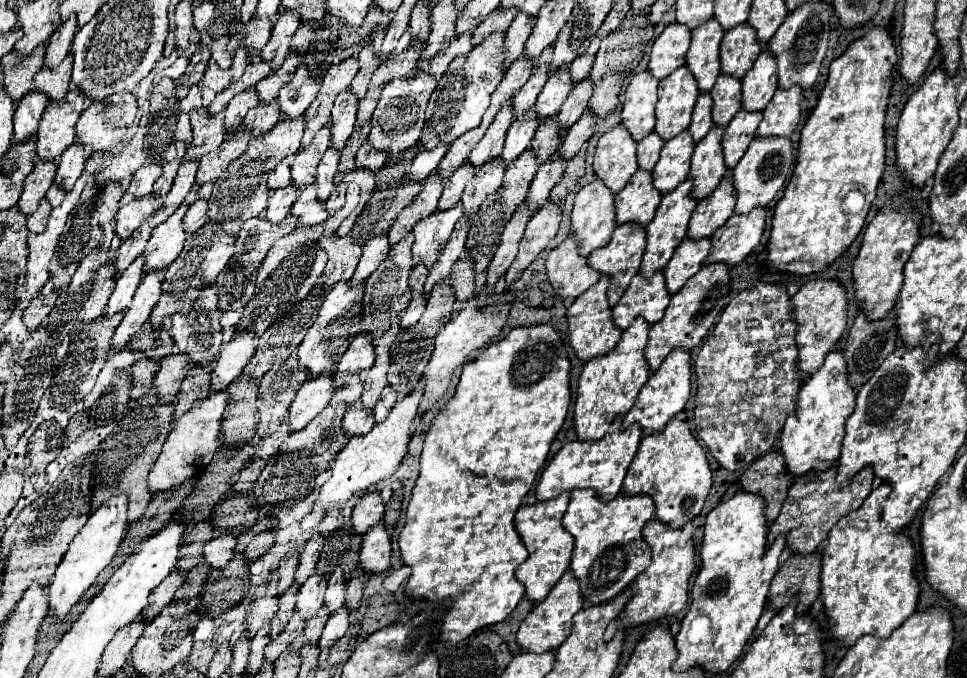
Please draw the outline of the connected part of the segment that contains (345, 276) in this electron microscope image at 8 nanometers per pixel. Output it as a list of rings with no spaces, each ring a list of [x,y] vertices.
[[[336,234],[322,236],[320,246],[328,254],[326,268],[320,276],[322,286],[330,288],[340,280],[350,280],[362,256],[362,246],[356,244],[350,236],[336,236]]]

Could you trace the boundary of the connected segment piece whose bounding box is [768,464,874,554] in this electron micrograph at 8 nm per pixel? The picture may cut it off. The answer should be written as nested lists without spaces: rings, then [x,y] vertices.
[[[832,464],[828,470],[812,470],[804,476],[798,476],[792,482],[792,486],[788,490],[788,498],[784,500],[778,518],[772,522],[772,526],[768,530],[770,544],[774,542],[774,538],[778,534],[786,532],[788,546],[792,548],[792,552],[810,554],[826,540],[828,532],[842,516],[846,516],[850,510],[856,510],[862,506],[866,496],[872,492],[872,482],[874,482],[872,466],[862,468],[856,476],[852,476],[852,480],[846,486],[840,486],[836,482],[836,474],[838,474],[838,468],[836,468],[836,464]]]

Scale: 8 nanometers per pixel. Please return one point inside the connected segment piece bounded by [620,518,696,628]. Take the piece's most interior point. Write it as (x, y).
(662, 589)

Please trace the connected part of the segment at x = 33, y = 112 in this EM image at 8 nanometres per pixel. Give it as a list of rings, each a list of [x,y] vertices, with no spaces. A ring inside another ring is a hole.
[[[28,92],[14,114],[14,142],[26,142],[32,140],[38,128],[38,122],[44,114],[48,106],[48,100],[44,100],[44,96],[40,96],[38,92]]]

